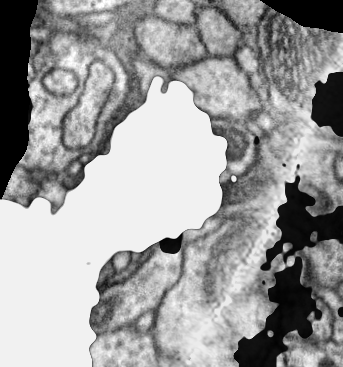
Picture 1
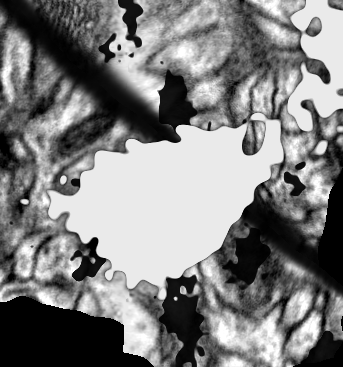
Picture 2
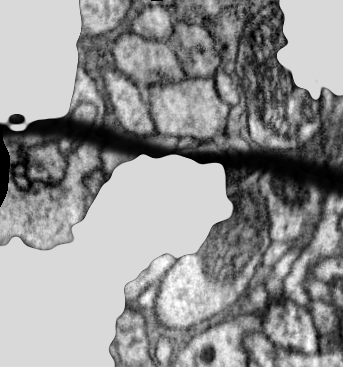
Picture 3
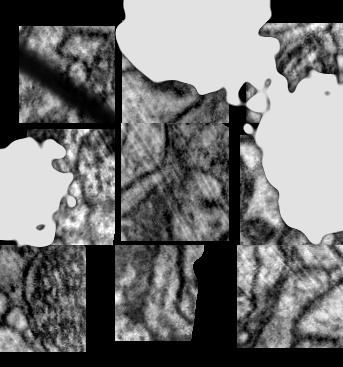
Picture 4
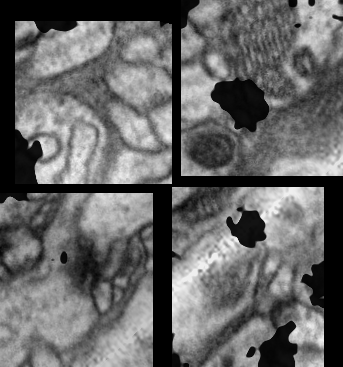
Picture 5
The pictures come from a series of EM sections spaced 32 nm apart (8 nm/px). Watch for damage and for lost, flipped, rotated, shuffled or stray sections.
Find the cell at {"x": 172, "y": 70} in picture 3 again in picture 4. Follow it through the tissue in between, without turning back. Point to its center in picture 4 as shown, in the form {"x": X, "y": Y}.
{"x": 195, "y": 227}

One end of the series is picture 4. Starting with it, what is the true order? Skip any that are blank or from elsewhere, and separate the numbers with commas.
4, 2, 1, 5, 3

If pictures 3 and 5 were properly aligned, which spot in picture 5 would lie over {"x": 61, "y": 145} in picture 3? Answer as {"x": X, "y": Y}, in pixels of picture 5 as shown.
{"x": 31, "y": 224}

